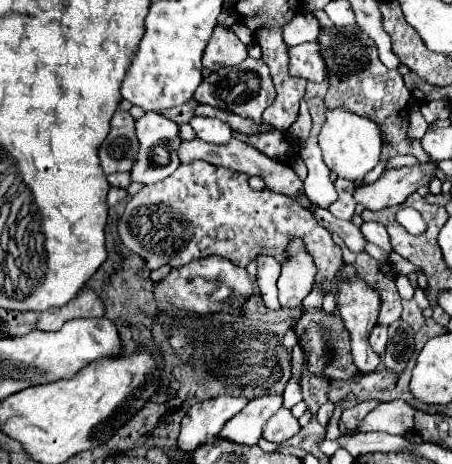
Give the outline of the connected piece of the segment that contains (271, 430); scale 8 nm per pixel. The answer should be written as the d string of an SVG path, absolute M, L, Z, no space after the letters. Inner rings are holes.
M281 408L275 416L271 416L271 420L265 424L263 428L263 436L269 442L285 442L291 436L295 436L301 430L299 420L291 414L291 410Z

